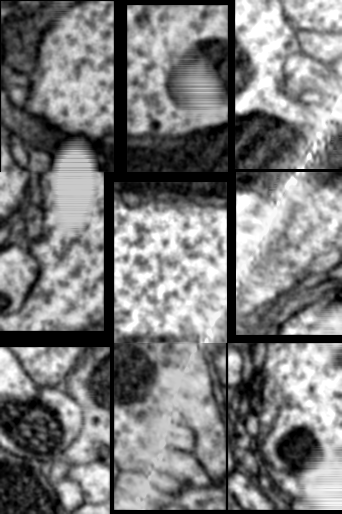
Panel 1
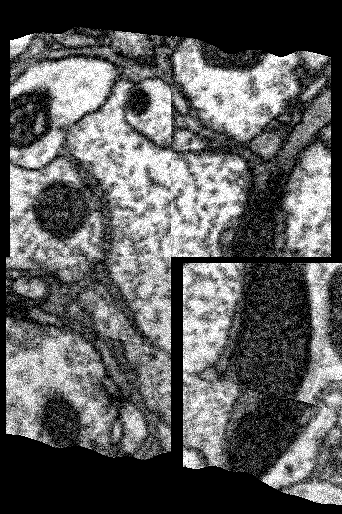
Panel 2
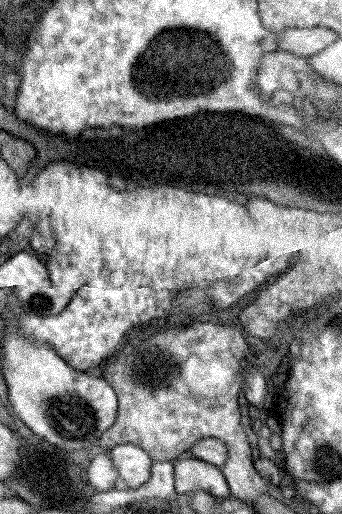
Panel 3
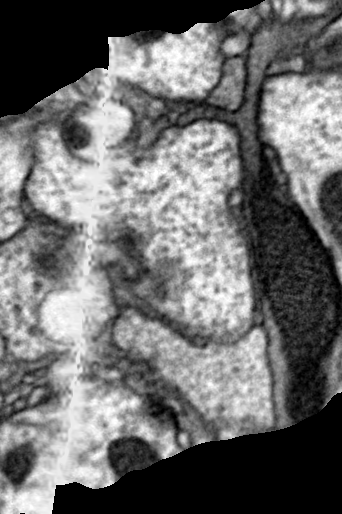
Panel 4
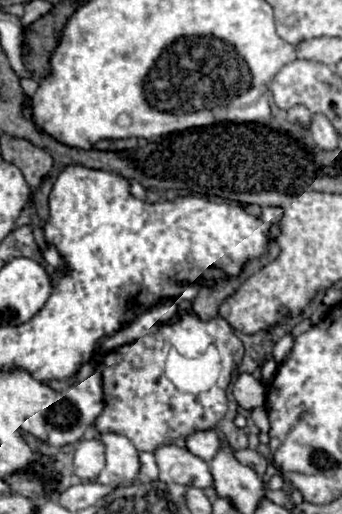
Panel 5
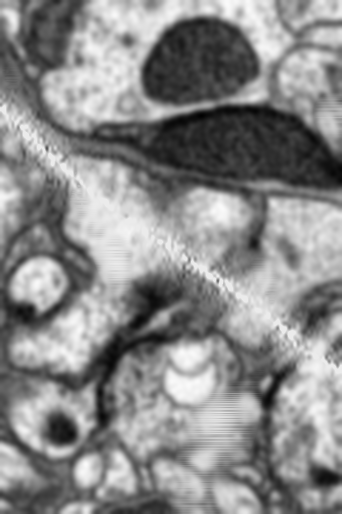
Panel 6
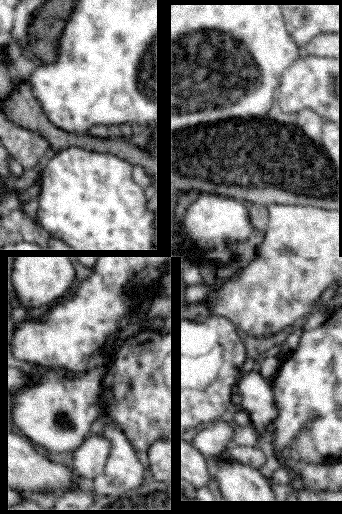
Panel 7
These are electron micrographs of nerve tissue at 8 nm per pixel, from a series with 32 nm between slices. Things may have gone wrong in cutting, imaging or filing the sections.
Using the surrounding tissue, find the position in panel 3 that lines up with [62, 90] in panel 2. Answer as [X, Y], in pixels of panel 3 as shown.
[35, 380]

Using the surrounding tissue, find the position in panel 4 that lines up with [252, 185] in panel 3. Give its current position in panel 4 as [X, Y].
[276, 324]

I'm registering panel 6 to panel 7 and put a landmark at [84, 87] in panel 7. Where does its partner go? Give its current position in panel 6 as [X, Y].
[91, 90]

